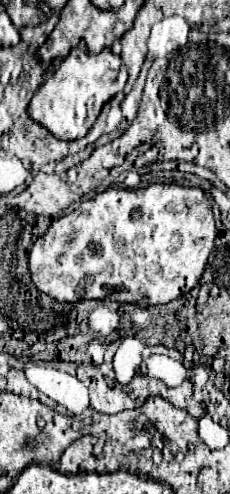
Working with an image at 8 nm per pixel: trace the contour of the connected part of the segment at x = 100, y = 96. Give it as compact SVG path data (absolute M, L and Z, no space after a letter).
M80 42L64 58L60 68L48 78L34 94L28 106L28 114L38 124L46 126L60 140L84 138L92 124L96 122L102 106L124 90L128 80L128 70L118 54L104 48L100 54L90 54L86 44Z

